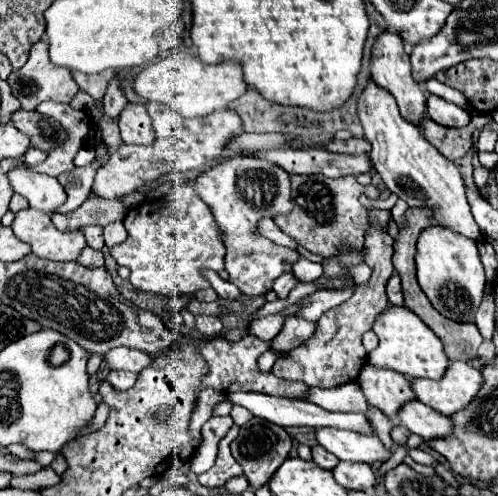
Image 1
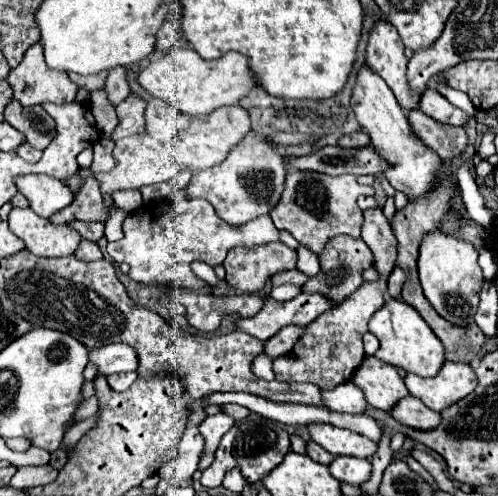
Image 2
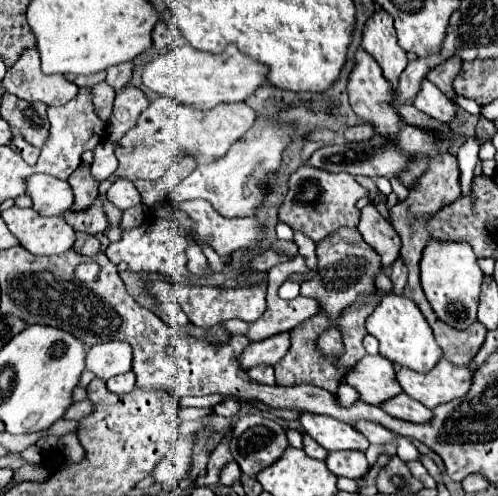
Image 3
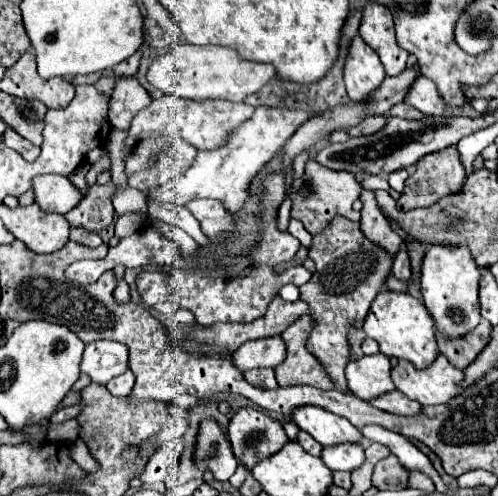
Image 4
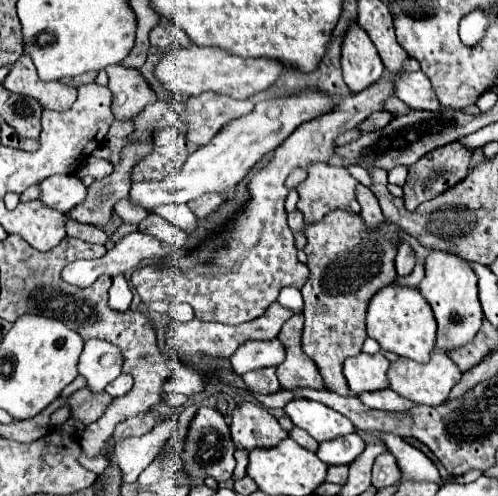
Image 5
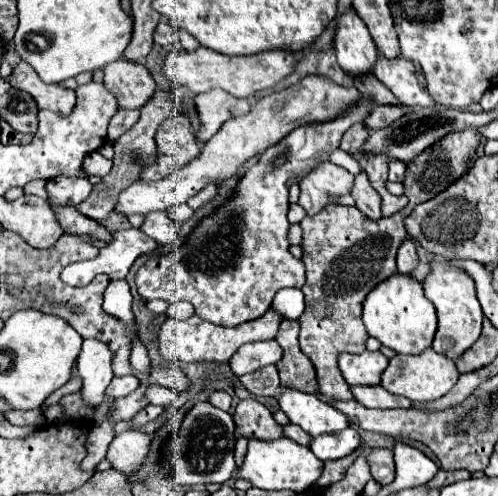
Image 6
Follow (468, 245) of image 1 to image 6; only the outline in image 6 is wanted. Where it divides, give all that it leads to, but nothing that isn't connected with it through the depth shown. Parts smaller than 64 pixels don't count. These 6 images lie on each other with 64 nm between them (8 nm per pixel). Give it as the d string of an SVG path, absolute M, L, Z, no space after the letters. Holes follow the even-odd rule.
M434 258L430 262L430 274L422 282L426 298L434 304L436 314L438 314L438 332L434 338L432 348L452 360L456 360L464 350L468 350L480 336L482 330L482 308L476 298L476 288L474 280L470 274L466 274L462 268L454 266L450 260L444 258Z

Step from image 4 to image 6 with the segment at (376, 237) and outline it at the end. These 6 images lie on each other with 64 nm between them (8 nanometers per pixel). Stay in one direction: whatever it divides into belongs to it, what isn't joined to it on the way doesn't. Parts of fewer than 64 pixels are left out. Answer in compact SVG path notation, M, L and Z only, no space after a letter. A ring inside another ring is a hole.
M362 172L356 176L354 188L352 188L352 198L356 200L356 208L366 214L370 220L378 220L382 218L380 212L380 194L368 184L368 176Z

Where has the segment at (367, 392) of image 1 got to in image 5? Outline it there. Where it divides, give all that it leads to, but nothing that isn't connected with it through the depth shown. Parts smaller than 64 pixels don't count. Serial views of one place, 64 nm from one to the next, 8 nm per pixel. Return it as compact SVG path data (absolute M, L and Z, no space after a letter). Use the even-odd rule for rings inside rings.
M358 354L344 362L344 376L348 380L350 392L360 396L364 392L376 392L388 388L388 366L384 354Z

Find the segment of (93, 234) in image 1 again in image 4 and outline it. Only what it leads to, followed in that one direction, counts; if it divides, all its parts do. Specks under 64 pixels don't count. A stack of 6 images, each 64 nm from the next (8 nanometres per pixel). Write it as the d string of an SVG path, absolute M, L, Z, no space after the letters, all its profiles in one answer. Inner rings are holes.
M94 184L88 196L68 214L64 214L64 218L70 222L70 226L86 228L90 232L100 232L102 228L110 226L114 220L112 194L114 194L114 184L106 184L106 186Z

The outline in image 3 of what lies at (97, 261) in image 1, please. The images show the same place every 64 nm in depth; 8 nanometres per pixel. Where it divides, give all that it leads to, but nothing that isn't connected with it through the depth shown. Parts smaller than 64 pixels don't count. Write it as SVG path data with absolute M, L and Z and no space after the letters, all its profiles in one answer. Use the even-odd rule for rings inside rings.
M82 232L76 234L76 244L74 244L74 250L82 256L94 256L100 252L100 242L98 238L94 236L84 236Z

